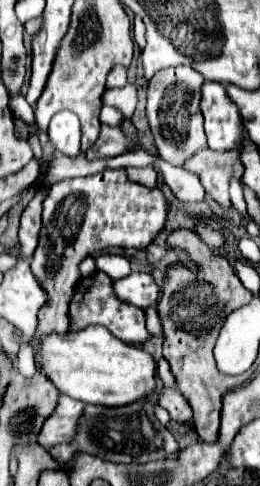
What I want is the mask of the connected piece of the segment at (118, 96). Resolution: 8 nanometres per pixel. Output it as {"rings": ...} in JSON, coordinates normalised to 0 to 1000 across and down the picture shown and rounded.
{"rings":[[[485,173],[477,181],[423,181],[400,189],[400,214],[438,214],[477,230],[485,243],[500,243],[523,226],[531,189],[515,173]]]}

